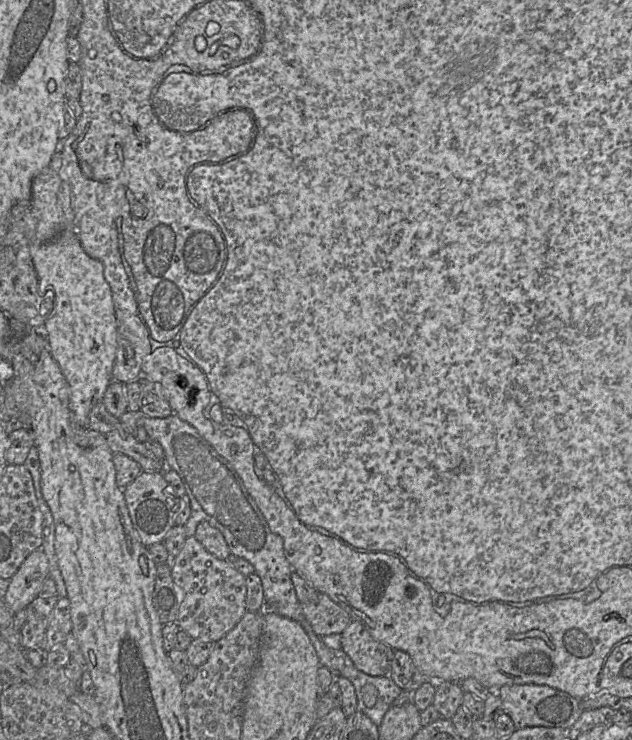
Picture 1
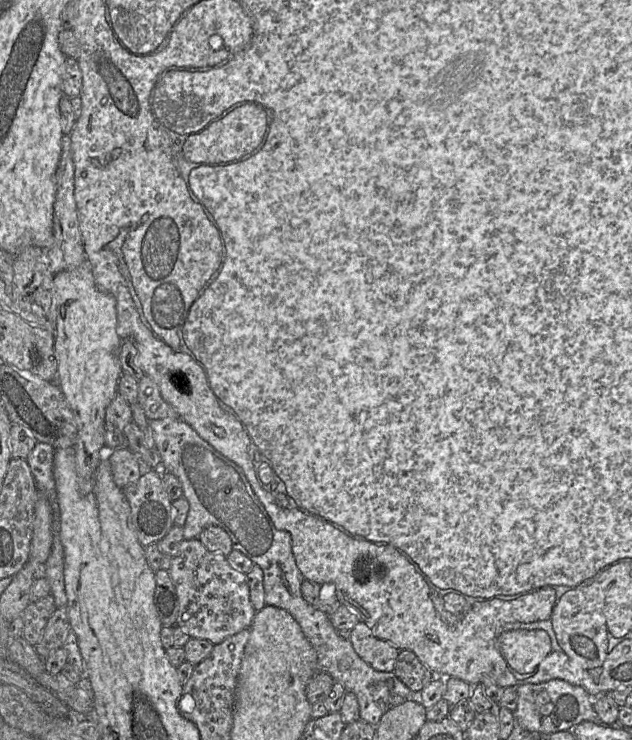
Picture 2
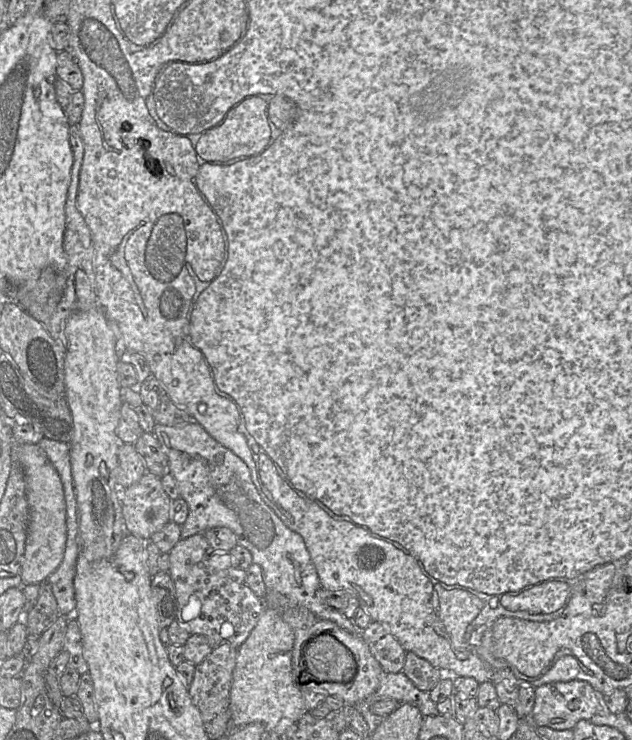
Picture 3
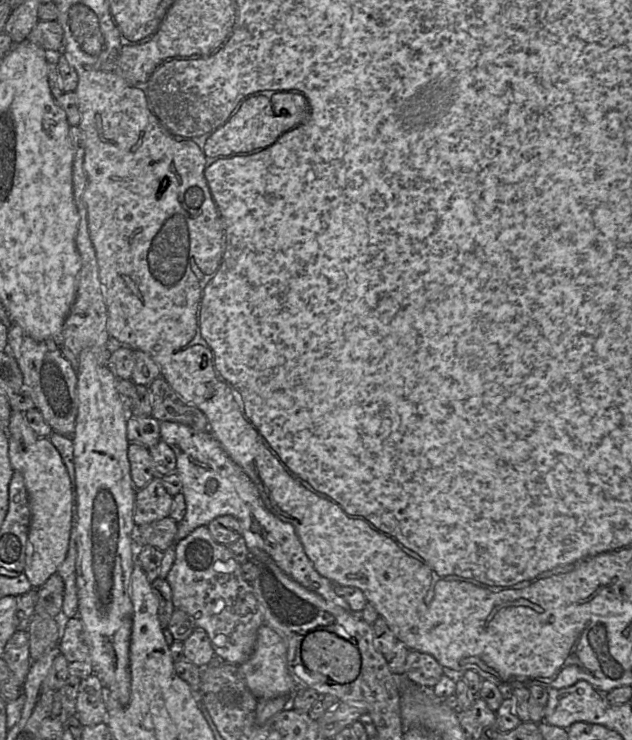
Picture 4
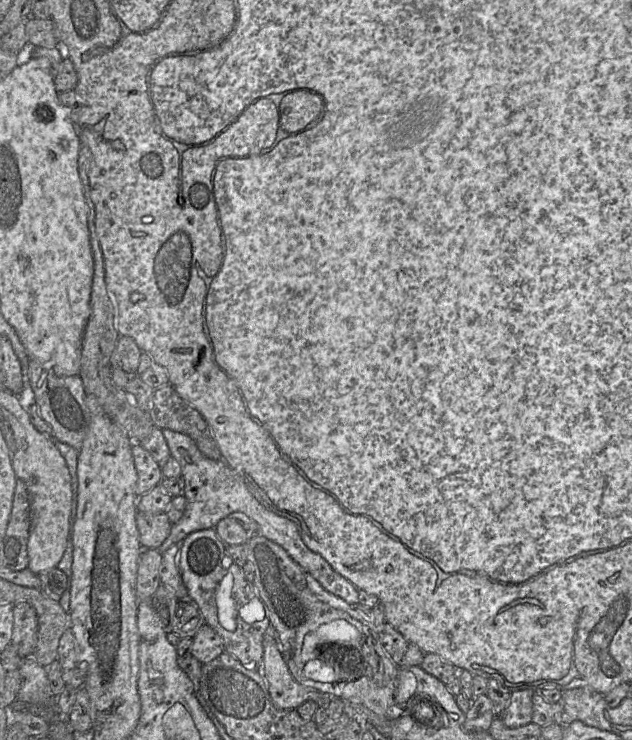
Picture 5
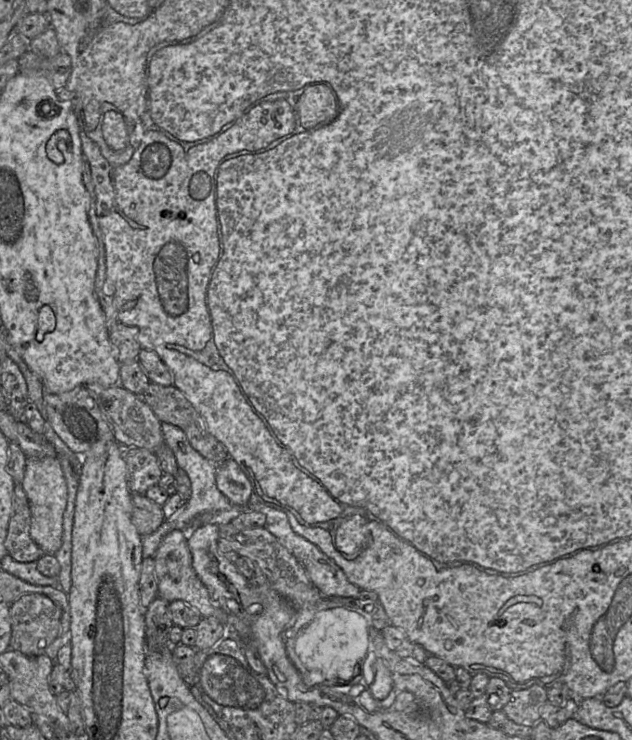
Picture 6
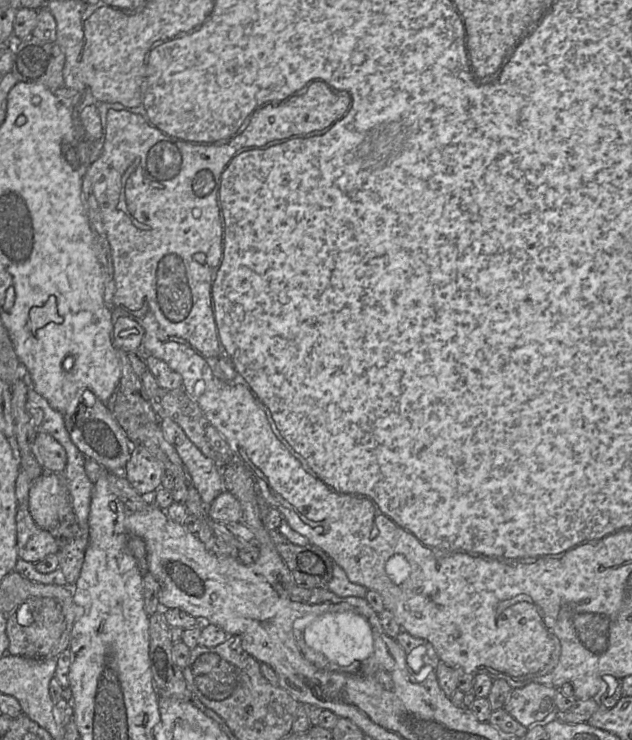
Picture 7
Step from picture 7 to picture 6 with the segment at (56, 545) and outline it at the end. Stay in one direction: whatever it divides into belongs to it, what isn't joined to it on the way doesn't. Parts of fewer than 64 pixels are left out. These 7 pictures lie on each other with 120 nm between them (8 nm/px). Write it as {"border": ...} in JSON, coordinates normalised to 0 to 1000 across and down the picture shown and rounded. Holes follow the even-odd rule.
{"border":[[[25,654],[8,741],[11,750],[27,759],[59,759],[70,750],[66,742],[51,730],[47,714],[49,692],[44,673],[35,654]]]}

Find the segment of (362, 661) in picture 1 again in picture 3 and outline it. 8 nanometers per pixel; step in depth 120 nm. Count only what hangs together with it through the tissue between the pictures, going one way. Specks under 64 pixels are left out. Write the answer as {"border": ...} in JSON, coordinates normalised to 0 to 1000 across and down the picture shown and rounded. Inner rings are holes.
{"border":[[[589,839],[573,854],[571,861],[589,885],[612,909],[634,908],[641,896],[642,880],[630,865],[603,842]]]}

